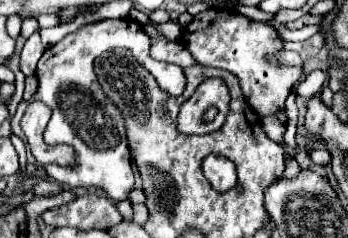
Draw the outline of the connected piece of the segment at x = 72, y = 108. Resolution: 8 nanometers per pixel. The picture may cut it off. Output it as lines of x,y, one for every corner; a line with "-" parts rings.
131,18
103,20
97,24
87,24
73,34
67,34
61,42
43,52
35,72
39,78
39,88
33,100
45,102
53,110
53,116
45,128
45,142
71,144
77,150
79,164
77,168
61,168
55,164
39,164
35,160
29,160
37,168
43,168
49,178
61,184
71,188
103,188
107,196
115,202
127,200
127,194
133,188
133,168
127,150
123,116
119,108
103,94
93,72
93,60
101,52
117,46
151,48
151,36
139,22

